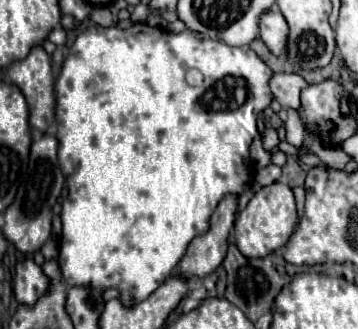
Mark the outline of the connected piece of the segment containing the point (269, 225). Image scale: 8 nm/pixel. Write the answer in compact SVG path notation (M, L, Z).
M272 183L268 187L262 187L254 193L254 197L248 201L248 205L238 211L236 223L234 223L234 237L240 253L244 257L266 257L272 251L286 245L288 237L294 231L296 225L296 201L294 193L286 183Z

